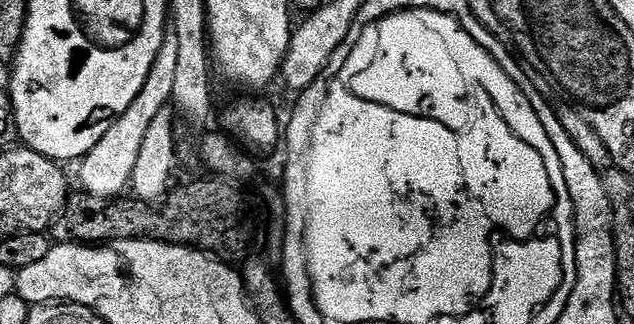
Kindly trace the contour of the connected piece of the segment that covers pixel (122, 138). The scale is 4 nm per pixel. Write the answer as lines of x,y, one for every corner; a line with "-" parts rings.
173,32
166,33
163,48
159,48
159,56
155,56
155,64
151,64
151,72
147,72
147,80
139,96
131,100
131,108
127,108
127,112
123,112
123,116
119,116
119,120
115,120
115,124
107,128
107,136
103,136
103,140
99,140
99,144
95,144
95,148
91,148
91,152
80,159
82,186
80,189
84,193
103,199
115,199
126,193
135,172
139,148
146,138
151,120
173,101
178,57
179,40

